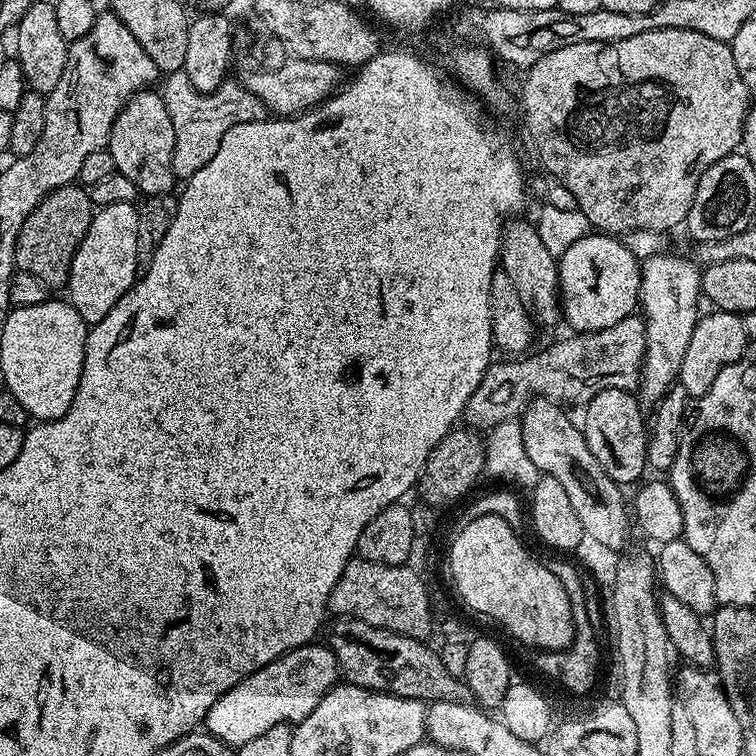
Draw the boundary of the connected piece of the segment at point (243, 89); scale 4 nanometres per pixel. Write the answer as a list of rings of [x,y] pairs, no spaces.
[[[183,70],[167,73],[163,80],[162,95],[166,102],[166,110],[170,110],[170,122],[174,122],[174,174],[177,178],[187,178],[198,174],[198,170],[202,170],[202,166],[206,166],[206,162],[210,162],[210,158],[218,154],[218,146],[222,146],[222,134],[226,134],[230,126],[265,119],[264,103],[248,89],[247,83],[240,81],[239,84],[235,78],[225,80],[224,84],[218,86],[218,90],[213,92],[194,90],[194,86],[190,86],[190,78],[186,78]]]

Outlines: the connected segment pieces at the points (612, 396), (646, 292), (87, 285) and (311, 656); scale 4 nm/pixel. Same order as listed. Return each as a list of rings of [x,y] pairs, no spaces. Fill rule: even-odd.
[[[602,390],[602,394],[594,394],[594,398],[582,408],[582,431],[586,446],[590,446],[590,454],[598,458],[598,466],[602,466],[602,470],[621,486],[635,485],[641,479],[639,476],[648,468],[650,428],[646,420],[644,424],[643,410],[641,401],[626,390]]]
[[[668,250],[649,257],[640,265],[638,308],[644,317],[646,350],[644,367],[640,370],[638,396],[645,405],[659,405],[669,388],[677,383],[682,354],[686,354],[686,346],[690,346],[690,334],[694,334],[694,326],[698,319],[696,307],[702,304],[701,275],[701,269],[695,259],[671,256]]]
[[[115,204],[101,208],[93,215],[90,230],[86,230],[86,238],[82,238],[74,254],[66,285],[67,299],[89,326],[102,322],[102,318],[106,318],[106,314],[110,314],[110,310],[114,310],[114,306],[132,289],[140,267],[137,205]]]
[[[313,642],[278,657],[262,670],[242,678],[238,686],[234,686],[226,694],[222,694],[210,706],[203,727],[214,738],[229,748],[241,748],[250,738],[258,738],[258,734],[266,734],[270,726],[278,726],[285,722],[295,726],[300,723],[314,706],[331,688],[336,687],[342,673],[336,666],[336,655],[327,643]]]

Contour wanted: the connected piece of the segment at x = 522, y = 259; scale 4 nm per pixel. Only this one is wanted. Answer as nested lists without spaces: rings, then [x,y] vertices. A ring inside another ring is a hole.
[[[512,218],[505,223],[500,233],[499,267],[510,278],[510,282],[518,290],[518,298],[522,298],[522,306],[526,306],[529,316],[537,325],[552,328],[562,320],[560,307],[560,270],[557,257],[546,250],[540,239],[535,223],[531,219]]]

